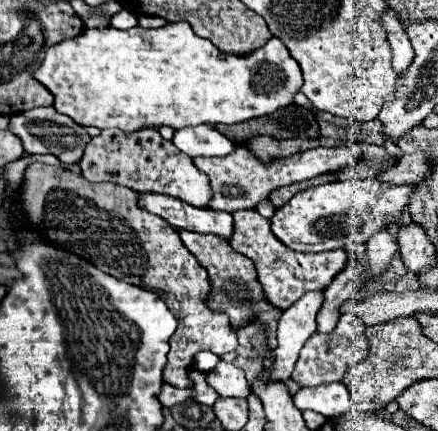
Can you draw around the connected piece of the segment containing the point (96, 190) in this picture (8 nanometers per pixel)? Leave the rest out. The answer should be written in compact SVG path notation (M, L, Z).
M32 162L26 168L20 206L26 220L38 226L54 244L82 256L106 274L156 292L170 306L178 318L178 330L170 338L164 382L190 388L188 372L196 352L210 350L222 356L236 350L238 340L236 332L228 326L228 318L202 304L210 292L206 270L186 250L178 232L166 220L138 208L138 194L134 190L110 182L80 184L70 170Z

